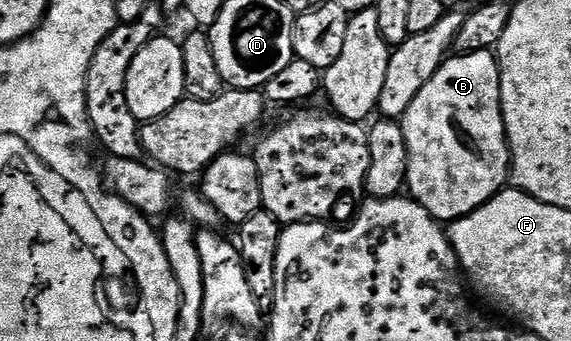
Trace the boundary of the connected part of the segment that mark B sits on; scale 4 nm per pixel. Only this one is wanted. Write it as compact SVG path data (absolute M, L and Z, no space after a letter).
M483 50L473 54L456 54L445 58L438 68L438 72L434 72L434 76L426 84L426 88L422 88L422 92L418 92L418 96L414 96L414 104L410 104L410 108L403 116L402 129L405 134L406 152L408 153L407 193L420 205L426 207L433 218L441 223L451 224L457 218L473 214L479 206L489 202L491 198L509 185L512 153L508 150L508 137L504 127L502 104L500 103L500 63L492 50Z

